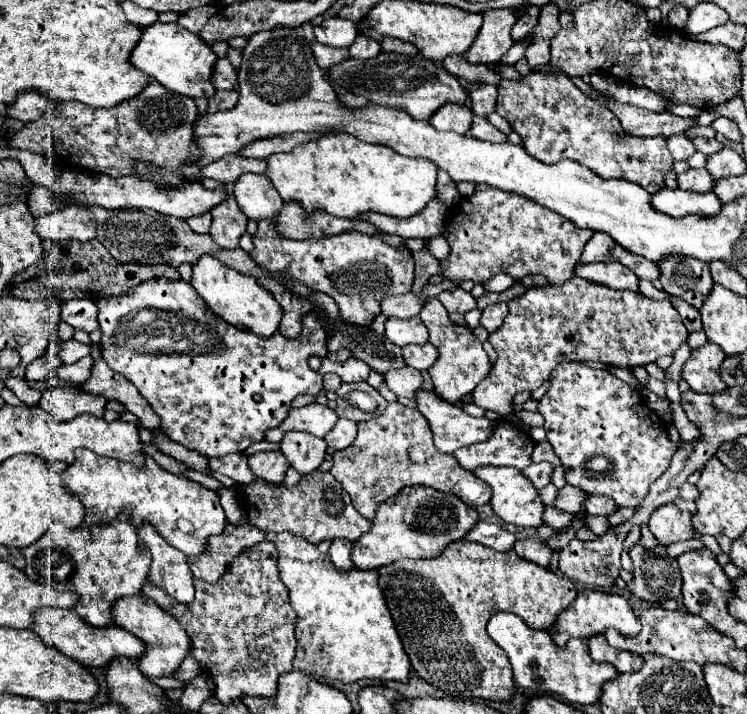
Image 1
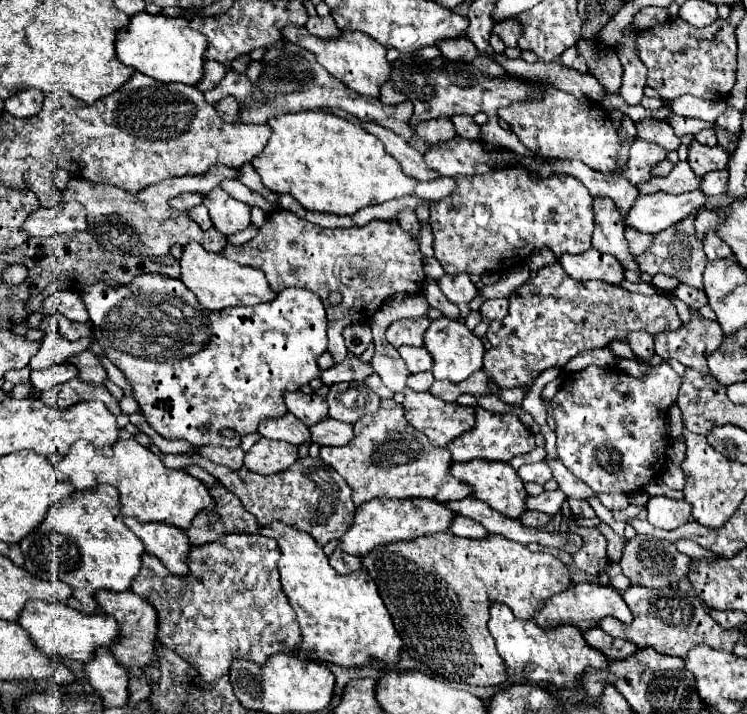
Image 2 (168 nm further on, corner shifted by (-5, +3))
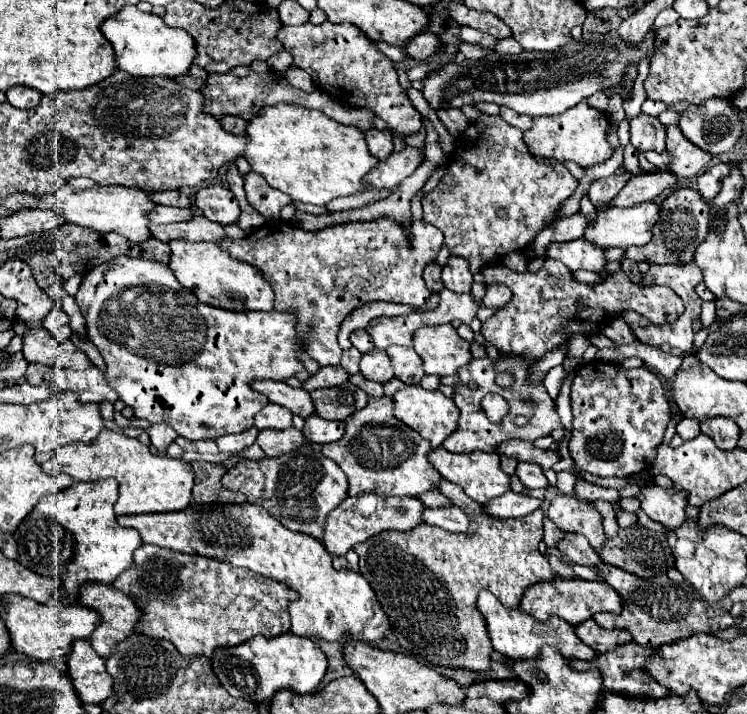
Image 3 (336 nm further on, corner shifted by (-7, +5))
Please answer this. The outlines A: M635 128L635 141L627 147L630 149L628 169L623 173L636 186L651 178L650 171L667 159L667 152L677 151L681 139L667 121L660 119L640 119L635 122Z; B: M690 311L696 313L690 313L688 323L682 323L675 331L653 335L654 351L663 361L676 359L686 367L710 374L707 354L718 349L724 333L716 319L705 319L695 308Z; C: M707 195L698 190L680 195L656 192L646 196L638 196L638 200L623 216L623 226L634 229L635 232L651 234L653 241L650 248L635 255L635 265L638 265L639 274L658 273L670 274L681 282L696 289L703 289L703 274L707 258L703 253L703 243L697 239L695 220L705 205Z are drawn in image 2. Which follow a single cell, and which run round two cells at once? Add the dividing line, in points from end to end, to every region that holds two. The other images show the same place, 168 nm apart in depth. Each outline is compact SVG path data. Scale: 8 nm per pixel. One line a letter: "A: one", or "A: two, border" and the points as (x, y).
A: two, border (636, 138), (657, 144), (667, 151)
B: one
C: two, border (698, 210), (693, 209), (686, 216), (653, 236)

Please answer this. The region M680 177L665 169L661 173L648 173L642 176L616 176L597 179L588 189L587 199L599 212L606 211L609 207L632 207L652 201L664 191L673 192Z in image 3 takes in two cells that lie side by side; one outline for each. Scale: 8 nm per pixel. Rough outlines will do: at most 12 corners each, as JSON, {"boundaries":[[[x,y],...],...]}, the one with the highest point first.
{"boundaries":[[[661,173],[631,176],[613,206],[632,207],[673,192],[680,177]],[[631,173],[597,179],[587,199],[599,212],[613,206],[613,199]]]}

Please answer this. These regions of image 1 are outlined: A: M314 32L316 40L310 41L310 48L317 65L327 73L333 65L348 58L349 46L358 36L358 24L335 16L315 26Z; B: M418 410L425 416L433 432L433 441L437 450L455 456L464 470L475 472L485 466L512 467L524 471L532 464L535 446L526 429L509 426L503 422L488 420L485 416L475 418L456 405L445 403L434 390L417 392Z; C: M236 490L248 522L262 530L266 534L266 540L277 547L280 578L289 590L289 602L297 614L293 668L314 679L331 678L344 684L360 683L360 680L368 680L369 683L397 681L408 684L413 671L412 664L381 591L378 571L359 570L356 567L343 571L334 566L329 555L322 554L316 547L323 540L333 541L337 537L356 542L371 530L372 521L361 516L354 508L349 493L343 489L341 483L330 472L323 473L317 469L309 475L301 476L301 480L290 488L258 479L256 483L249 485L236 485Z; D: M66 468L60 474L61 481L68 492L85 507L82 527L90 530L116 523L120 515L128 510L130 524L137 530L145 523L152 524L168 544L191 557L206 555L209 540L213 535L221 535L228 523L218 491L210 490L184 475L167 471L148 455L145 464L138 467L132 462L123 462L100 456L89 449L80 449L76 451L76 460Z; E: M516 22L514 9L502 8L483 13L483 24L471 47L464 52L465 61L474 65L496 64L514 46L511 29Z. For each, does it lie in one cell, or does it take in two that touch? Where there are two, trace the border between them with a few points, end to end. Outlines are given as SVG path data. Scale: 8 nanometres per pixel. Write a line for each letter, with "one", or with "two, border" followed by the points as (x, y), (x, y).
A: two, border (315, 40), (331, 47), (345, 47), (347, 49)
B: two, border (499, 422), (496, 425), (495, 431), (487, 440), (465, 445), (451, 454)
C: two, border (265, 533), (269, 531), (290, 531), (294, 535), (304, 537), (315, 545)
D: one
E: one

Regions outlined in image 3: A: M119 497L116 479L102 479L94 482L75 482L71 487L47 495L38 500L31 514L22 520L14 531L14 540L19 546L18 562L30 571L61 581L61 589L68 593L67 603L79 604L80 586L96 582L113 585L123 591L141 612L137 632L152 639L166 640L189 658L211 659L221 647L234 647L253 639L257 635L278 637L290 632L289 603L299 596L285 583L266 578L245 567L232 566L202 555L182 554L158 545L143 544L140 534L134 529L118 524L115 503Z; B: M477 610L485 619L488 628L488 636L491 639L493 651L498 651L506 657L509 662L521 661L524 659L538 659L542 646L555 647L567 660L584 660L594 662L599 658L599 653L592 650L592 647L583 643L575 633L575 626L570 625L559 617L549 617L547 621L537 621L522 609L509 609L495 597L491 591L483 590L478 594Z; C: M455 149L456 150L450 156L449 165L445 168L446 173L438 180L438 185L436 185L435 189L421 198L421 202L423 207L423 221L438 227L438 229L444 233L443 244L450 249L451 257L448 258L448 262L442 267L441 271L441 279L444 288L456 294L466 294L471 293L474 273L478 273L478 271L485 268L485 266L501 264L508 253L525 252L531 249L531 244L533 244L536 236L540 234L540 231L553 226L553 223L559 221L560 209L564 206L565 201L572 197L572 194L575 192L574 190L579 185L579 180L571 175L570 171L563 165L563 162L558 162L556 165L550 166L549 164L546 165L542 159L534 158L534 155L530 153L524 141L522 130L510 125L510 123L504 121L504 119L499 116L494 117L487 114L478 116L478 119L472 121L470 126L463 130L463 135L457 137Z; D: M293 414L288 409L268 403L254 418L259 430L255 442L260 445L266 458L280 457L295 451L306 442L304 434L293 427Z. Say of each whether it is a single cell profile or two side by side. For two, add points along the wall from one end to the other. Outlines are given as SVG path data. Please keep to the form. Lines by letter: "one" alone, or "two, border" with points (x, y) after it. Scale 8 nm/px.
A: two, border (142, 543), (133, 552), (131, 565), (113, 581), (113, 584)
B: one
C: two, border (451, 256), (455, 255), (463, 258), (473, 273)
D: two, border (292, 427), (288, 426), (282, 429), (264, 428), (259, 431)

